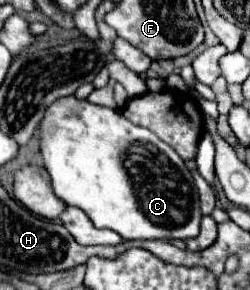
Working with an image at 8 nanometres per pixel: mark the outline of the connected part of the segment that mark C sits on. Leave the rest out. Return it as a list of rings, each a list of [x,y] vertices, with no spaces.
[[[73,95],[51,103],[39,127],[39,149],[55,195],[67,205],[79,207],[95,227],[111,229],[123,239],[189,239],[199,235],[201,211],[195,181],[183,159],[155,133],[133,125],[117,109],[93,105]]]

